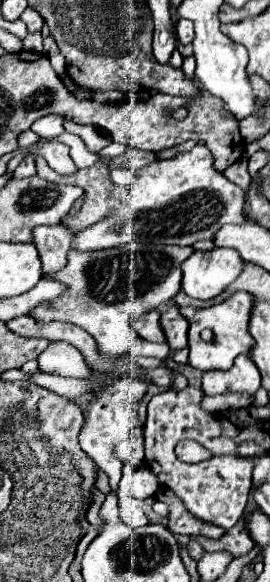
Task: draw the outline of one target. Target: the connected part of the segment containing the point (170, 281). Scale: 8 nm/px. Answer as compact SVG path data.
M127 243L121 247L111 247L111 249L99 249L99 251L77 251L69 249L67 255L67 265L53 273L55 281L61 281L67 285L67 291L59 295L57 299L39 305L29 313L39 323L49 323L49 321L69 321L83 331L87 331L95 343L97 351L103 355L125 355L131 353L133 341L137 339L137 333L131 327L131 321L139 317L141 313L147 313L149 309L157 309L159 305L171 301L179 289L181 289L181 261L193 253L191 247L177 247L177 245L145 245L145 243Z

